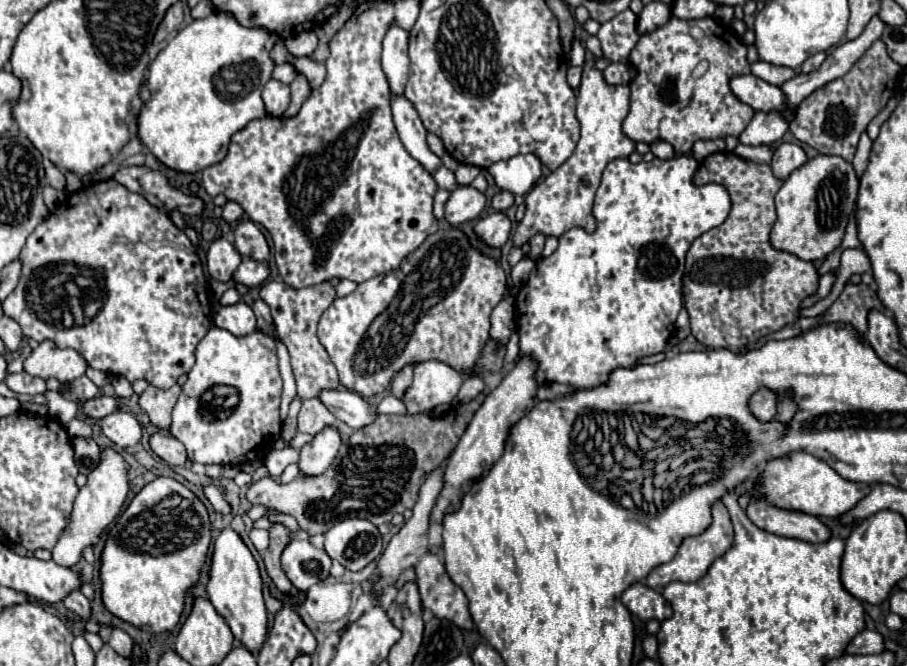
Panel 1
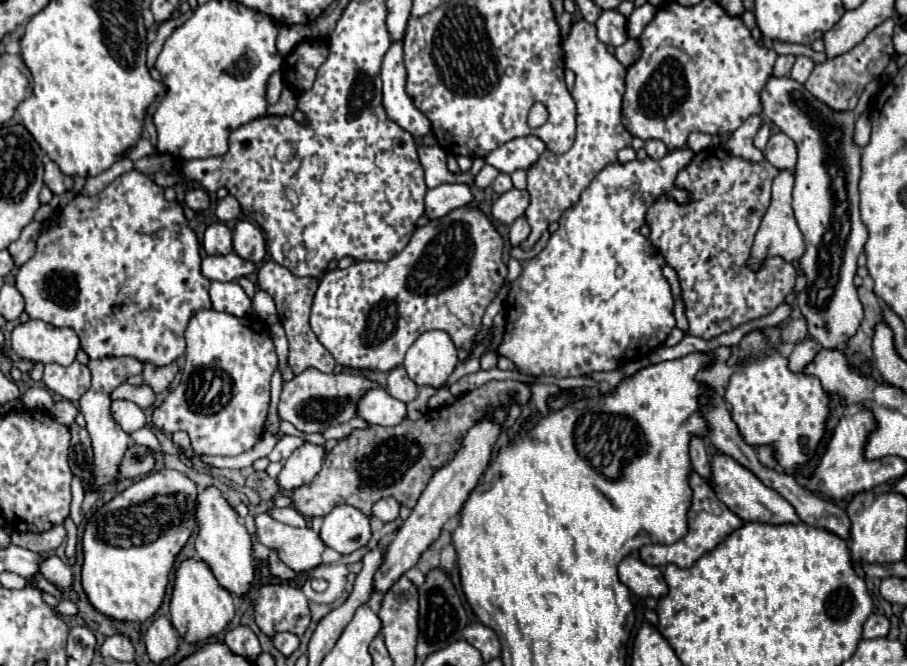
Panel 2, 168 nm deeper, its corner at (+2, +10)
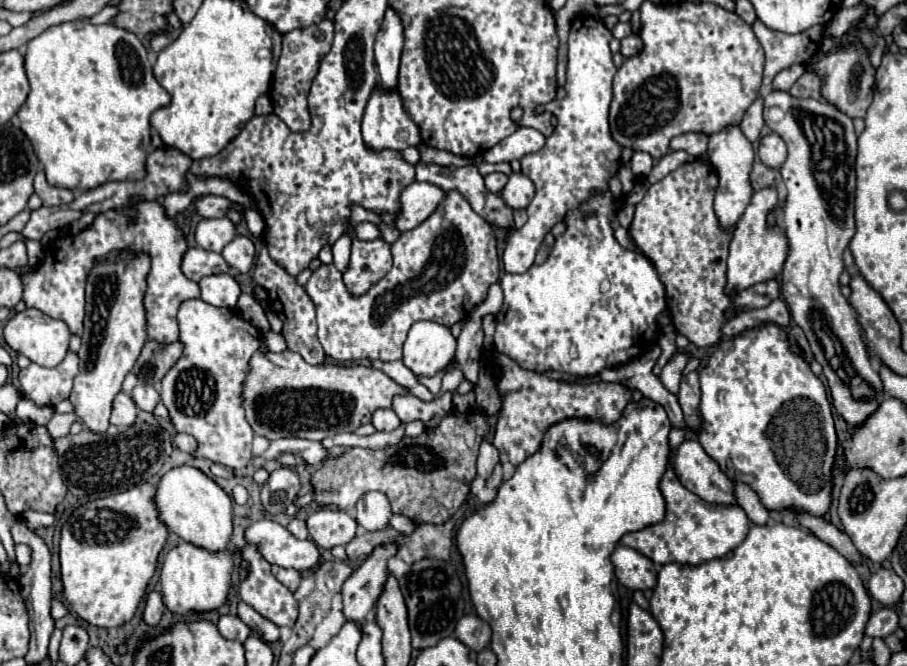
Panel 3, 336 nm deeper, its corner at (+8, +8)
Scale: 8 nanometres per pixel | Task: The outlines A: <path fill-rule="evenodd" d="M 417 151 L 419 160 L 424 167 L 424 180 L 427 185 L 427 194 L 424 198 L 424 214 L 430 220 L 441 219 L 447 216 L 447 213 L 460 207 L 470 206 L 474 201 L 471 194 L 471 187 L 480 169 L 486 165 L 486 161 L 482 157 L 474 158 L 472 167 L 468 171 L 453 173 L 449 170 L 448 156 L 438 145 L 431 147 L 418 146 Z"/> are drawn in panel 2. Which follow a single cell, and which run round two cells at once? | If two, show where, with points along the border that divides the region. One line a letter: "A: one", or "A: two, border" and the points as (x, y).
A: two, border (428, 188), (444, 182), (464, 183), (470, 188)

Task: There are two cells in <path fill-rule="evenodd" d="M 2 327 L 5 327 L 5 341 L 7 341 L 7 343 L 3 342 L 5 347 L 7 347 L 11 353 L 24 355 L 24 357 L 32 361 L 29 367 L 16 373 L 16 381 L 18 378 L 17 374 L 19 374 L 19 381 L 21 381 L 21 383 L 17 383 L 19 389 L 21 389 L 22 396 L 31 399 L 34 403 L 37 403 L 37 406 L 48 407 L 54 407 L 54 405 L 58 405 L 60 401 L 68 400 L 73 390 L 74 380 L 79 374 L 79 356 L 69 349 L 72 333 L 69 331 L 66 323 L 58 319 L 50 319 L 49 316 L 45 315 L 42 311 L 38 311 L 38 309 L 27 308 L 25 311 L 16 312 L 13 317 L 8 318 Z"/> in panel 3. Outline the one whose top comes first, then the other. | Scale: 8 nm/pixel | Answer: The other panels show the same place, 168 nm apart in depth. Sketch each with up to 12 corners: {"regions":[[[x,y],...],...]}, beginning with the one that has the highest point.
{"regions":[[[35,308],[16,312],[5,347],[42,367],[70,351],[64,321]],[[79,356],[57,367],[32,362],[17,371],[22,396],[37,406],[68,400],[79,374]]]}

